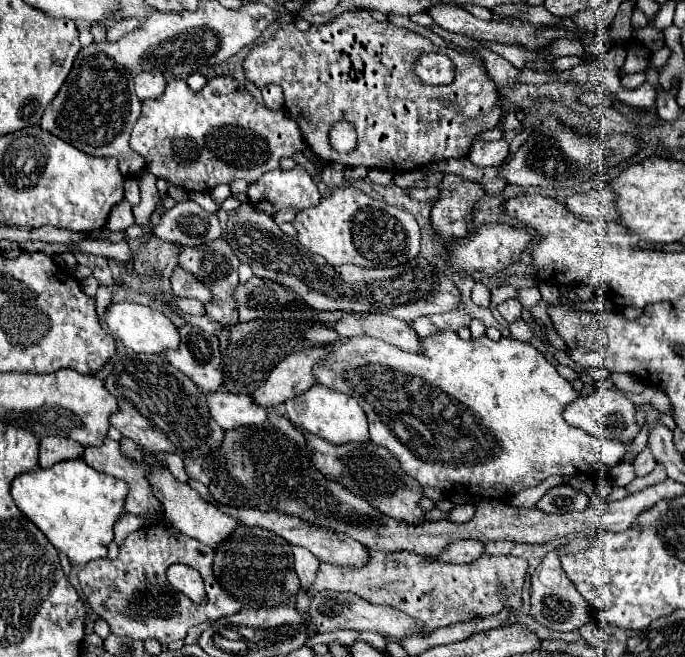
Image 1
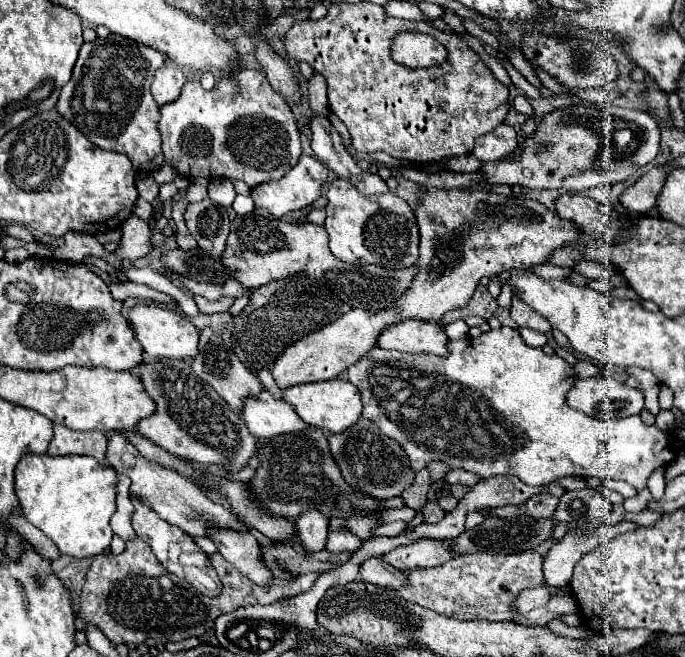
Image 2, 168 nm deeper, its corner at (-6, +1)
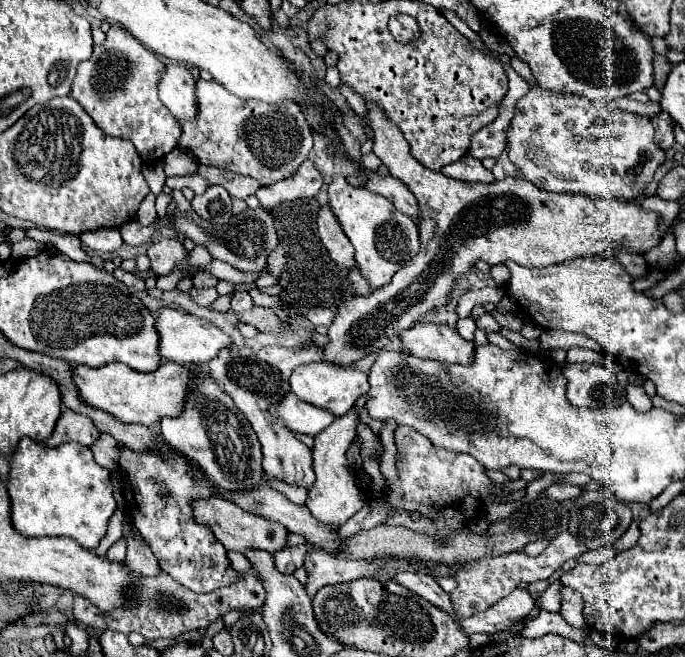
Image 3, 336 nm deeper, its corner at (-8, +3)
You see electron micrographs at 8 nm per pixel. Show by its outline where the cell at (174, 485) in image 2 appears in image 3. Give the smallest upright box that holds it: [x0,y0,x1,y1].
[193,498,289,554]

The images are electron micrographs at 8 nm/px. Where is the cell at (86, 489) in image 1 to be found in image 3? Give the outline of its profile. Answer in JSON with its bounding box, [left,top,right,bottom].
[7,438,115,550]

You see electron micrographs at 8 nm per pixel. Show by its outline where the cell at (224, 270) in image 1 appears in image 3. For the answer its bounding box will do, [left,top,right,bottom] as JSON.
[147,238,187,276]

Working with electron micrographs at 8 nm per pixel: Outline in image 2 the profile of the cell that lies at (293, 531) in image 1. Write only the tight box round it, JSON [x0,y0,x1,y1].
[359,556,405,588]

